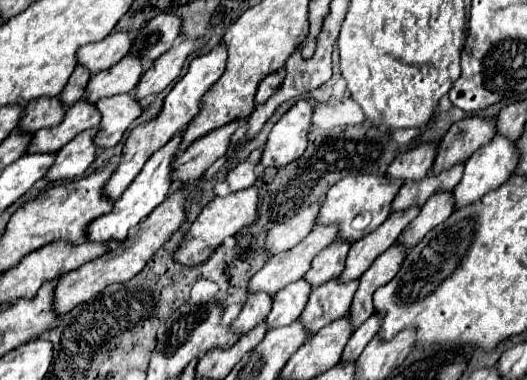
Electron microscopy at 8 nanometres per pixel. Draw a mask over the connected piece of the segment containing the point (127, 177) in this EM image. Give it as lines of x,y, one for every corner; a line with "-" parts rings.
217,45
211,53
207,55
201,55
201,57
195,57
191,63
189,63
189,69
187,73
183,75
181,81
175,83
175,87
171,89
171,93
165,97
165,103
163,103
163,109
159,113
157,119
149,121
149,123
143,123
139,125
137,129
133,129
125,141
125,147
123,147
123,155
121,155
121,161
117,165
117,169
113,171
113,175
109,177
109,181
103,185
103,193
107,199
111,201
117,201
121,197
121,193
129,187
129,181
133,181
133,177
137,177
137,173
141,173
145,161
157,151
161,149
161,145
165,145
165,141
169,141
169,137
175,137
179,135
187,123
199,113
199,101
201,97
211,89
211,85
221,77
223,69
225,69
225,59
227,59
227,51
223,45

